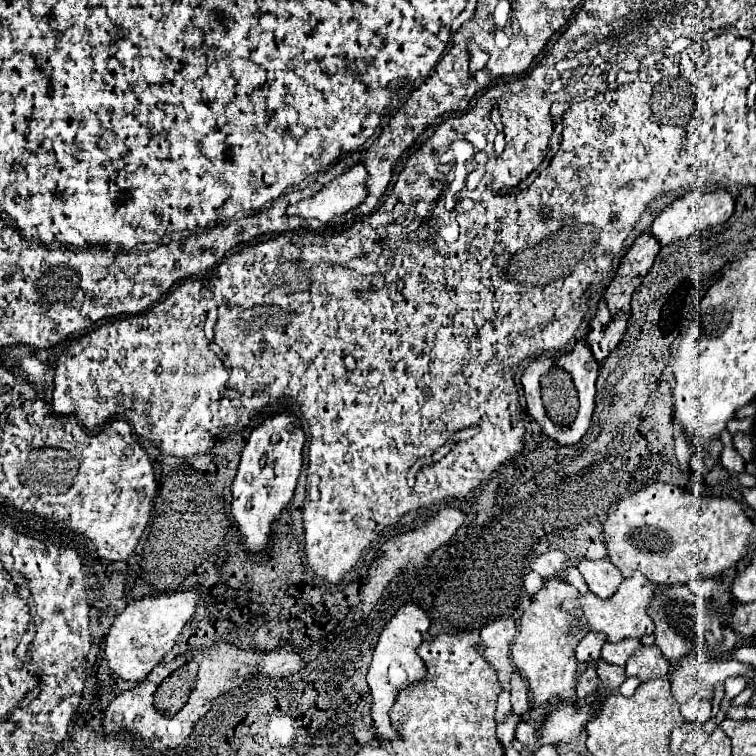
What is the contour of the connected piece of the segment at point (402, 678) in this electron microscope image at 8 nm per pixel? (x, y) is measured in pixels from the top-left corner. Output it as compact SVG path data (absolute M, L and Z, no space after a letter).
M409 602L397 610L397 614L385 624L383 632L379 634L379 642L373 650L371 666L367 672L367 684L371 688L371 698L373 698L371 716L375 720L375 730L385 740L399 738L399 732L391 726L391 720L389 720L389 710L395 704L397 694L403 692L407 686L411 686L427 676L425 674L427 668L425 668L423 660L419 658L417 648L423 644L423 640L429 632L429 626L431 626L431 622L425 614L425 610L421 606Z

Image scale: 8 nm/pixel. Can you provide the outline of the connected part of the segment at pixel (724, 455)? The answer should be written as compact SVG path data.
M725 448L723 452L721 452L721 464L729 470L729 472L735 472L735 474L743 474L745 472L745 462L743 462L743 458L737 454L737 450L733 450L733 448Z

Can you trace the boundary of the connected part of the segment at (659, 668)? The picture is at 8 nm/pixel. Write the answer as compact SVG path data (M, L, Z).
M641 646L625 664L627 676L635 676L641 682L651 678L665 678L671 672L671 664L663 658L657 646Z

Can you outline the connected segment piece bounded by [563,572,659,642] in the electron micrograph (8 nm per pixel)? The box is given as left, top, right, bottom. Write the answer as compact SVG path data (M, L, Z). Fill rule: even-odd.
M635 572L631 578L625 578L621 582L619 590L609 600L599 600L593 592L589 592L585 596L579 596L577 600L565 600L563 608L581 606L585 618L589 620L589 628L593 632L603 632L609 642L621 642L623 638L639 638L641 640L643 636L655 632L655 624L651 622L647 608L651 606L651 600L655 598L657 592L659 590L655 588L655 584L647 582L647 578L643 578L643 574Z

